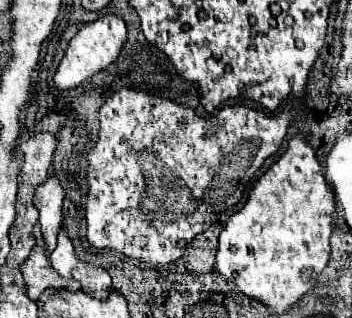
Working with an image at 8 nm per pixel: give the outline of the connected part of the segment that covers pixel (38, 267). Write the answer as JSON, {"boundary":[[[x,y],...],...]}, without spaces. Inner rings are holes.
{"boundary":[[[38,223],[34,225],[34,239],[36,239],[36,245],[34,245],[30,257],[20,265],[28,295],[36,301],[46,287],[68,287],[68,289],[78,291],[80,289],[78,281],[58,275],[58,271],[50,265],[50,261],[46,257],[46,245],[44,245]]]}

